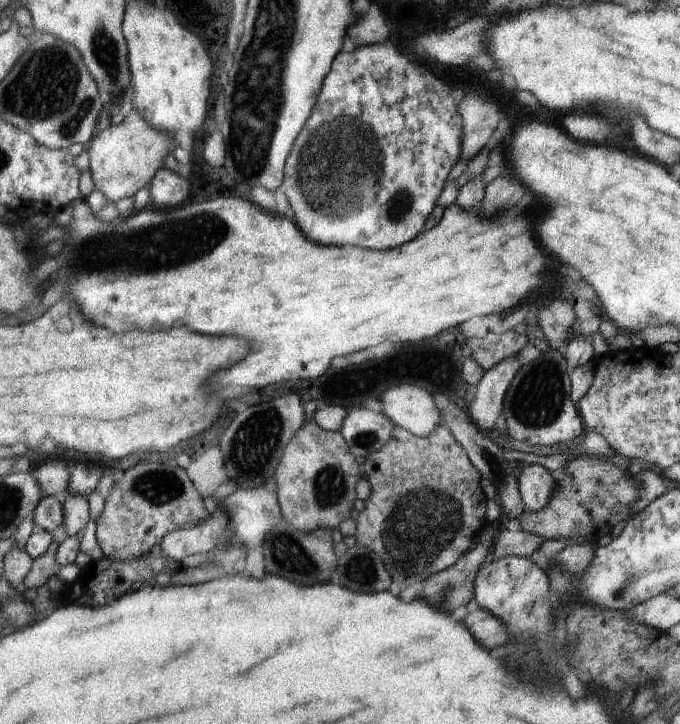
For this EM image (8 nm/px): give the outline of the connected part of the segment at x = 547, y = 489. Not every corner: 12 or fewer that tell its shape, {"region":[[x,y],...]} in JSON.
{"region":[[541,465],[518,472],[526,511],[538,512],[556,481]]}

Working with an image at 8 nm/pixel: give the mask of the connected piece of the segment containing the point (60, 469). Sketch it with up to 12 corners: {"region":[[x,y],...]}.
{"region":[[66,463],[42,464],[31,472],[43,497],[65,496]]}

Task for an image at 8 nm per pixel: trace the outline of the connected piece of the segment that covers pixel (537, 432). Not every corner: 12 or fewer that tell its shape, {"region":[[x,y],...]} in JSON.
{"region":[[543,350],[502,404],[511,438],[552,446],[584,435],[566,358]]}

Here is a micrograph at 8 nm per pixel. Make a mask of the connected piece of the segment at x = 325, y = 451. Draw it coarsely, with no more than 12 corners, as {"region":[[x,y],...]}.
{"region":[[314,419],[274,483],[300,532],[352,518],[361,475],[340,432]]}

